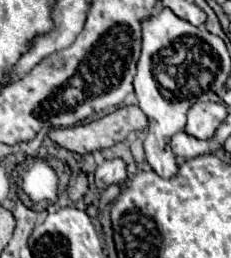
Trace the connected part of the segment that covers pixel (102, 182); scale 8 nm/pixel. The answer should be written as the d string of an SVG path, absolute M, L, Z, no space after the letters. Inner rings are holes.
M121 159L103 161L95 171L95 185L101 191L105 191L109 185L125 185L125 183L127 183L127 173L125 173L125 163Z

